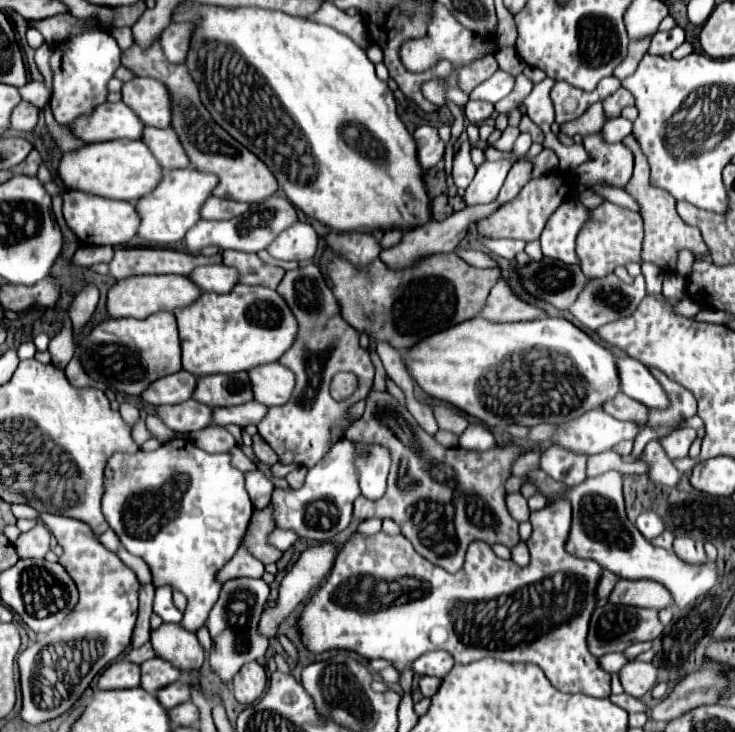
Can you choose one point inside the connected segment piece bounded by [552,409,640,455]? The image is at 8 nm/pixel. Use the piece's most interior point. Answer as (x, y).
(594, 432)

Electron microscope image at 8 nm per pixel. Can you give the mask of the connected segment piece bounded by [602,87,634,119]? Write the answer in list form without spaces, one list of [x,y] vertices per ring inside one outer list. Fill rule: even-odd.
[[[620,87],[616,93],[612,93],[610,97],[606,97],[602,101],[602,107],[604,107],[604,115],[606,119],[616,119],[620,115],[620,111],[628,105],[634,105],[634,97],[632,93],[628,93],[624,87]]]

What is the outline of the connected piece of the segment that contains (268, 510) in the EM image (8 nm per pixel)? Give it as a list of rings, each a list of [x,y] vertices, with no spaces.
[[[272,503],[266,505],[264,509],[254,509],[252,521],[248,525],[248,533],[244,535],[244,541],[240,543],[240,547],[244,547],[264,565],[276,563],[282,557],[282,551],[268,543],[268,537],[274,529],[276,525],[272,525]]]

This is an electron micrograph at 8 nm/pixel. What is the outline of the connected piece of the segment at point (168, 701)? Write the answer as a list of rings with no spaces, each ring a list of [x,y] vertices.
[[[180,679],[180,681],[160,689],[156,697],[160,697],[160,703],[164,705],[164,709],[172,709],[172,707],[176,707],[176,705],[190,699],[190,685]]]

